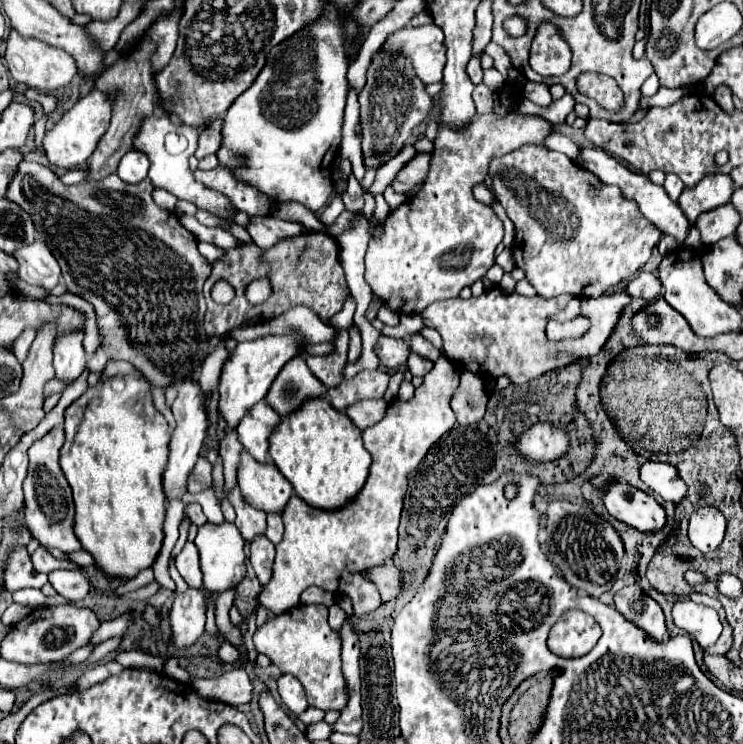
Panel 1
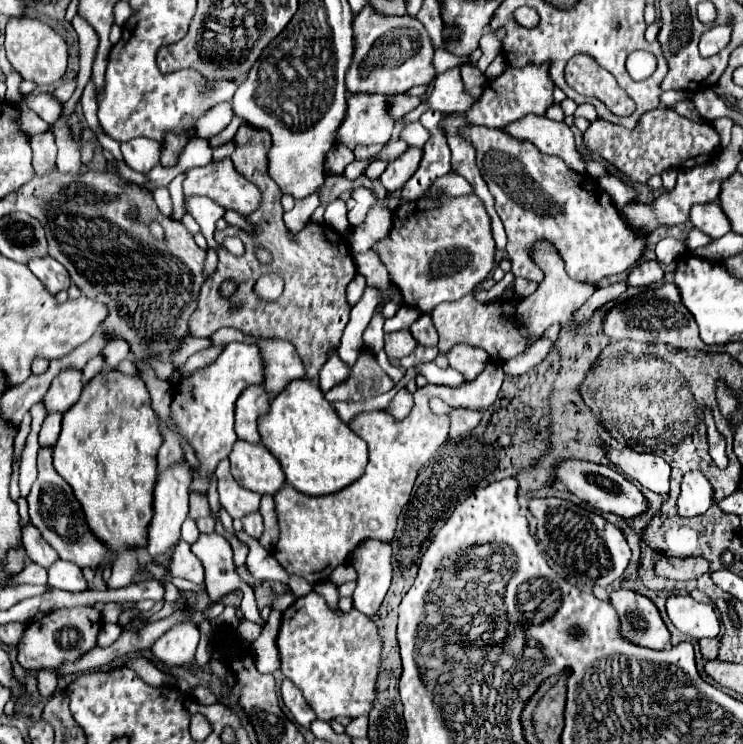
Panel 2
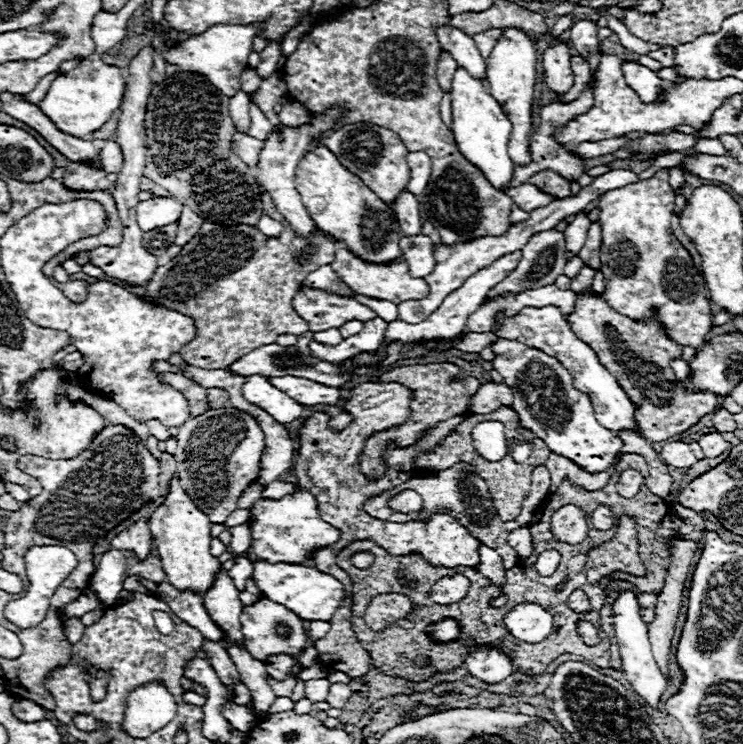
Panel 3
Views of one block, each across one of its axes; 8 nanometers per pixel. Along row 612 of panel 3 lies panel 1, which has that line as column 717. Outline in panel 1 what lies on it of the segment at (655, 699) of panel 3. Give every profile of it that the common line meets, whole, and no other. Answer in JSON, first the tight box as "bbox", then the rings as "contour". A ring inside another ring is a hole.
{"bbox":[672,600,722,648],"contour":[[[692,600],[676,602],[672,608],[672,618],[678,628],[686,630],[690,638],[694,638],[700,644],[700,648],[712,646],[722,632],[722,622],[718,618],[718,612],[714,608],[696,604]]]}

